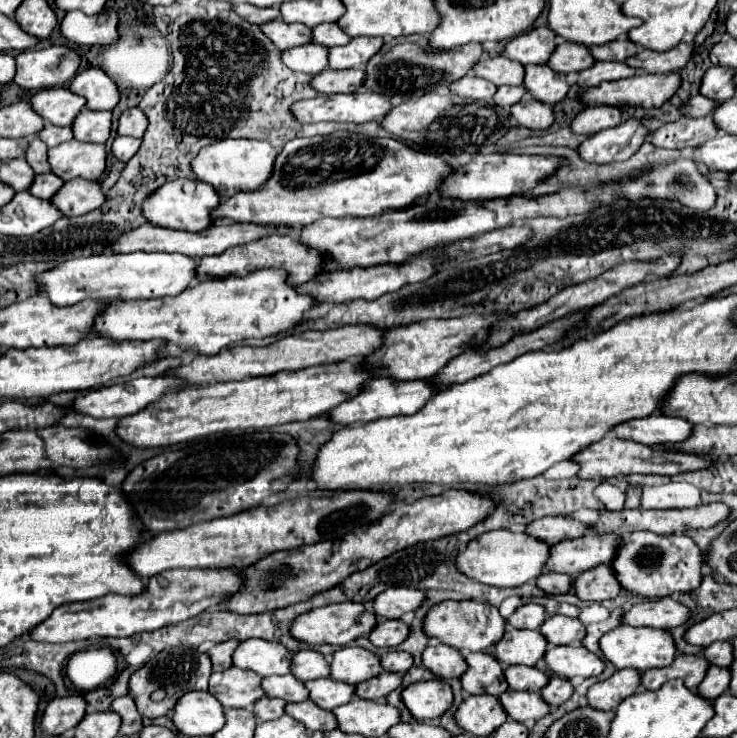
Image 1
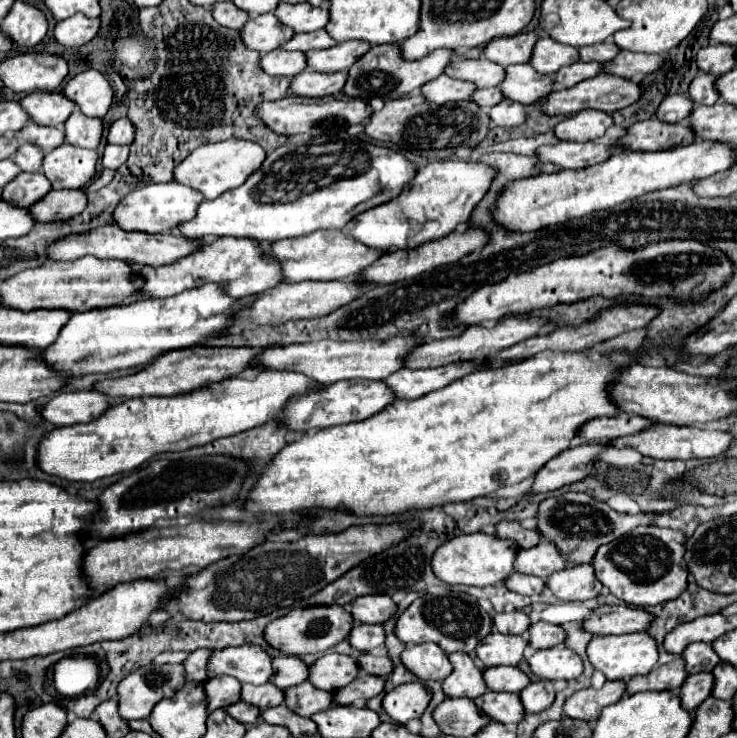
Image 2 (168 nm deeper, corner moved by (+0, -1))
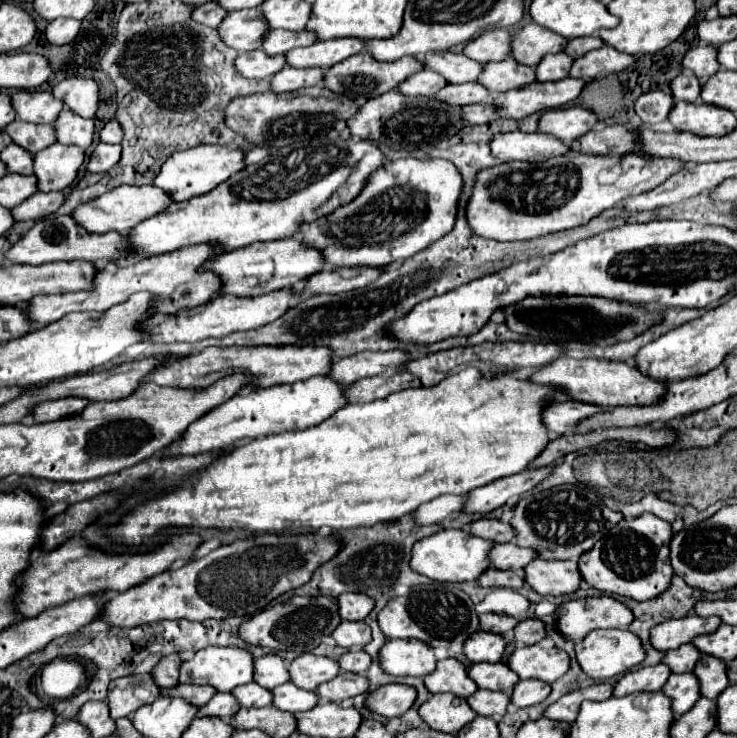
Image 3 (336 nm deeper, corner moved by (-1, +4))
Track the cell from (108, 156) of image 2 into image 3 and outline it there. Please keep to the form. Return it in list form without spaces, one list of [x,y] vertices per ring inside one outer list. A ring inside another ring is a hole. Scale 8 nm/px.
[[[100,142],[94,150],[94,154],[90,156],[88,160],[88,170],[90,172],[102,172],[106,174],[118,160],[120,160],[120,152],[122,152],[122,146],[120,144],[104,144]]]

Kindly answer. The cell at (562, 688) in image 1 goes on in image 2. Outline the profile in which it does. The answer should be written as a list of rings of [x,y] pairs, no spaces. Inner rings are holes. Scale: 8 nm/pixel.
[[[533,681],[529,683],[529,687],[525,687],[525,691],[519,693],[519,697],[527,713],[539,713],[553,703],[555,689],[549,681]]]

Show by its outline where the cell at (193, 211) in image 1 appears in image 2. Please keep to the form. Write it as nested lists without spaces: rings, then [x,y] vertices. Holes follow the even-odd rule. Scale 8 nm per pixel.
[[[175,181],[165,183],[165,185],[145,185],[141,189],[131,191],[125,195],[119,205],[113,211],[113,221],[125,231],[143,231],[143,233],[161,233],[169,231],[181,221],[193,219],[197,213],[197,205],[203,201],[203,197],[185,185],[179,185]]]

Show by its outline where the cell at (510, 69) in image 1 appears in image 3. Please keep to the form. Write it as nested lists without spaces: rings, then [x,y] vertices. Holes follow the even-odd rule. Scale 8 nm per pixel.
[[[448,50],[428,52],[422,56],[422,62],[426,64],[426,68],[436,70],[452,84],[476,82],[484,70],[484,66],[480,62],[474,62],[474,60],[466,58],[464,54],[456,54],[456,52],[448,52]]]

